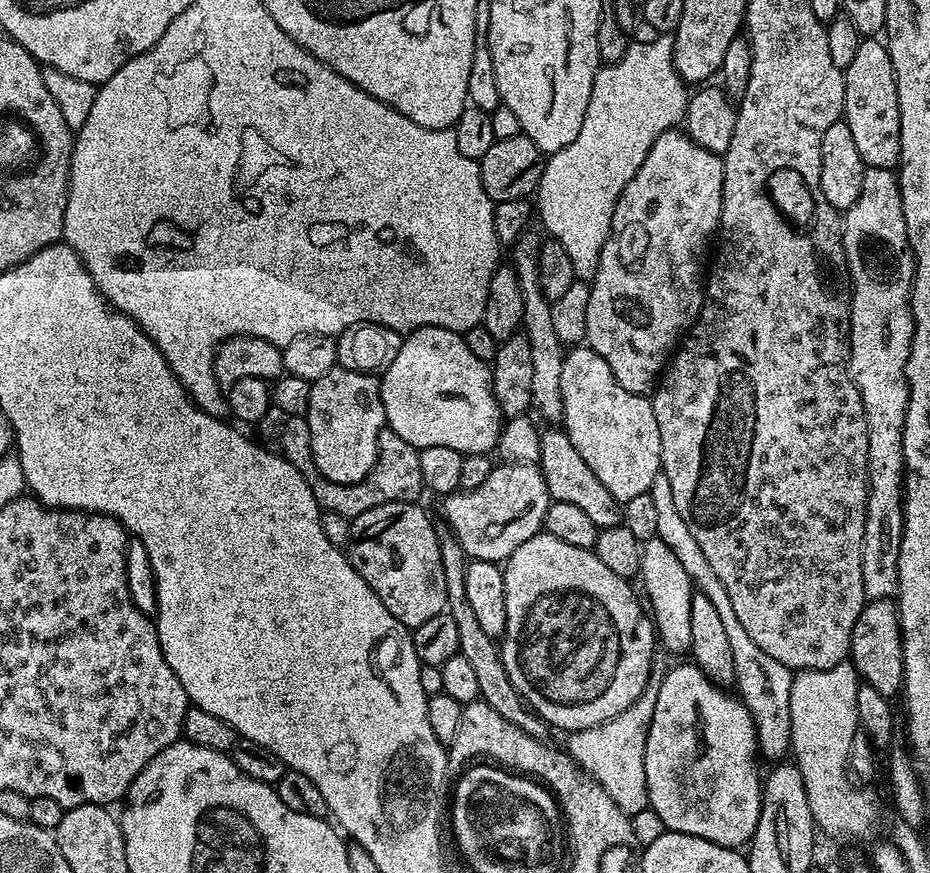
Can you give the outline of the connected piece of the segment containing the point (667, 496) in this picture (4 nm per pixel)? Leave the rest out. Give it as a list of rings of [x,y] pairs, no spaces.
[[[661,472],[649,489],[654,507],[657,508],[657,539],[670,547],[674,556],[681,563],[687,576],[691,579],[693,587],[710,599],[717,613],[720,615],[725,633],[729,638],[730,650],[733,651],[735,689],[737,695],[751,712],[756,732],[756,743],[761,757],[768,758],[770,762],[778,762],[787,757],[791,751],[792,731],[790,730],[790,686],[792,685],[793,671],[759,649],[750,639],[750,634],[742,627],[742,622],[735,616],[734,606],[731,605],[730,596],[722,585],[721,579],[714,574],[710,562],[706,561],[705,554],[698,550],[698,542],[690,534],[690,528],[678,513],[674,505],[673,490],[670,480]]]

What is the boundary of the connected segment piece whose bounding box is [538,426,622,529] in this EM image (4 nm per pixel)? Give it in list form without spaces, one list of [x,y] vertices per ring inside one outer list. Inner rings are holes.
[[[548,426],[540,433],[540,458],[538,467],[546,482],[546,490],[552,500],[571,502],[579,506],[594,521],[596,528],[618,528],[622,524],[622,504],[598,482],[594,470],[582,462],[582,454],[574,450],[574,442],[570,442],[568,433],[556,426]]]

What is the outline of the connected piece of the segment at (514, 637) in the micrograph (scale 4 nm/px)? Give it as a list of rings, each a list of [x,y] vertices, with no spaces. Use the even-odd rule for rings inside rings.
[[[543,530],[537,532],[534,538],[522,542],[522,546],[518,546],[518,550],[514,550],[514,554],[508,557],[503,569],[506,582],[506,630],[498,647],[502,662],[506,666],[506,674],[514,686],[514,690],[518,690],[518,694],[524,699],[524,703],[536,715],[541,716],[545,724],[553,729],[561,728],[561,733],[564,734],[593,728],[622,714],[622,710],[626,710],[626,706],[630,706],[630,702],[634,702],[634,698],[638,698],[638,694],[642,694],[642,690],[650,678],[652,658],[658,652],[656,629],[638,592],[638,597],[636,597],[635,590],[631,588],[633,585],[627,580],[618,578],[618,574],[610,571],[604,563],[598,562],[595,551],[569,546],[567,542],[561,542],[559,538],[554,538]]]

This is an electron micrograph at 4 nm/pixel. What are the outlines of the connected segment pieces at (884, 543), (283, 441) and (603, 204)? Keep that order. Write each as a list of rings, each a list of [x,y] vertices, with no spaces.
[[[865,167],[862,178],[862,194],[858,194],[858,202],[854,202],[854,206],[850,206],[842,214],[842,242],[848,263],[848,274],[852,278],[852,313],[850,314],[852,353],[848,355],[848,371],[852,373],[852,380],[855,382],[858,394],[864,403],[866,426],[868,427],[868,513],[866,514],[866,530],[862,546],[862,586],[868,600],[890,600],[900,590],[898,586],[898,550],[904,533],[904,423],[908,409],[908,380],[904,376],[904,367],[910,358],[910,350],[912,349],[912,274],[914,271],[912,247],[908,245],[908,235],[906,234],[906,218],[902,218],[900,182],[893,169]]]
[[[271,407],[261,418],[258,431],[260,431],[259,443],[274,454],[278,454],[278,458],[290,462],[290,466],[294,466],[294,470],[302,474],[306,486],[310,486],[310,494],[314,494],[314,498],[325,512],[355,518],[366,514],[366,510],[374,510],[374,506],[382,506],[390,502],[410,504],[419,501],[420,492],[425,491],[420,449],[410,446],[410,442],[404,441],[399,434],[394,434],[394,430],[387,426],[378,434],[378,454],[370,474],[366,474],[366,478],[362,478],[362,482],[357,484],[335,484],[320,473],[312,457],[310,430],[305,417],[287,416],[283,410]]]
[[[660,34],[656,40],[648,40],[645,44],[629,43],[626,54],[622,54],[620,60],[613,60],[605,63],[596,72],[596,77],[592,83],[590,90],[590,106],[586,106],[586,114],[582,122],[582,130],[578,130],[578,138],[574,138],[574,142],[570,142],[570,146],[564,147],[558,152],[553,152],[545,161],[542,178],[539,180],[539,186],[536,191],[536,210],[538,218],[542,220],[548,234],[555,240],[558,240],[563,249],[566,250],[570,257],[570,262],[574,262],[574,270],[577,277],[581,281],[591,281],[596,275],[596,267],[600,261],[602,254],[602,246],[606,242],[606,238],[612,232],[612,215],[614,214],[614,206],[616,200],[622,194],[622,190],[626,190],[626,186],[630,182],[630,178],[634,178],[634,174],[638,174],[638,166],[642,166],[642,162],[646,158],[646,154],[650,150],[650,146],[654,146],[654,142],[663,132],[671,132],[683,121],[684,112],[688,109],[688,97],[690,95],[689,85],[684,83],[684,79],[678,74],[678,70],[674,66],[674,58],[672,57],[672,37],[668,34]]]

